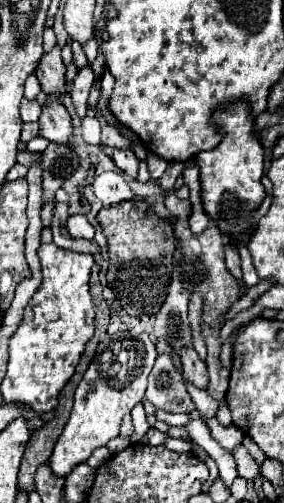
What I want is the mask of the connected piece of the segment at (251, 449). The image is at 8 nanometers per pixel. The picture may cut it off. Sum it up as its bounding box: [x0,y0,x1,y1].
[242,435,267,465]

